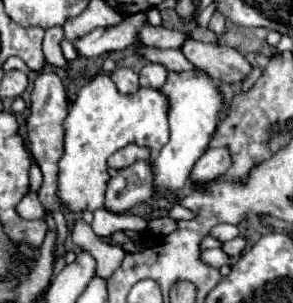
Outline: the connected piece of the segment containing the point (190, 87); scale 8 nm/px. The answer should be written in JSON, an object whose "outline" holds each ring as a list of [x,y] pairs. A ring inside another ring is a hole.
{"outline":[[[200,68],[174,72],[168,70],[166,84],[160,92],[168,98],[168,122],[170,122],[170,140],[160,150],[154,160],[154,176],[156,176],[156,194],[176,194],[190,182],[190,172],[196,160],[208,150],[208,144],[216,132],[216,126],[222,118],[224,96],[216,82]]]}

